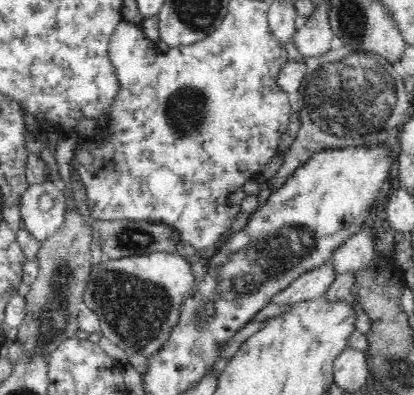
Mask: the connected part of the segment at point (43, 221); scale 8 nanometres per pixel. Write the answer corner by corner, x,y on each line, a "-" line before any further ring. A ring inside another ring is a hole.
57,181
31,184
21,199
22,222
38,241
44,241
54,235
65,223
66,195
-
48,195
52,197
52,207
48,211
40,208
40,199

